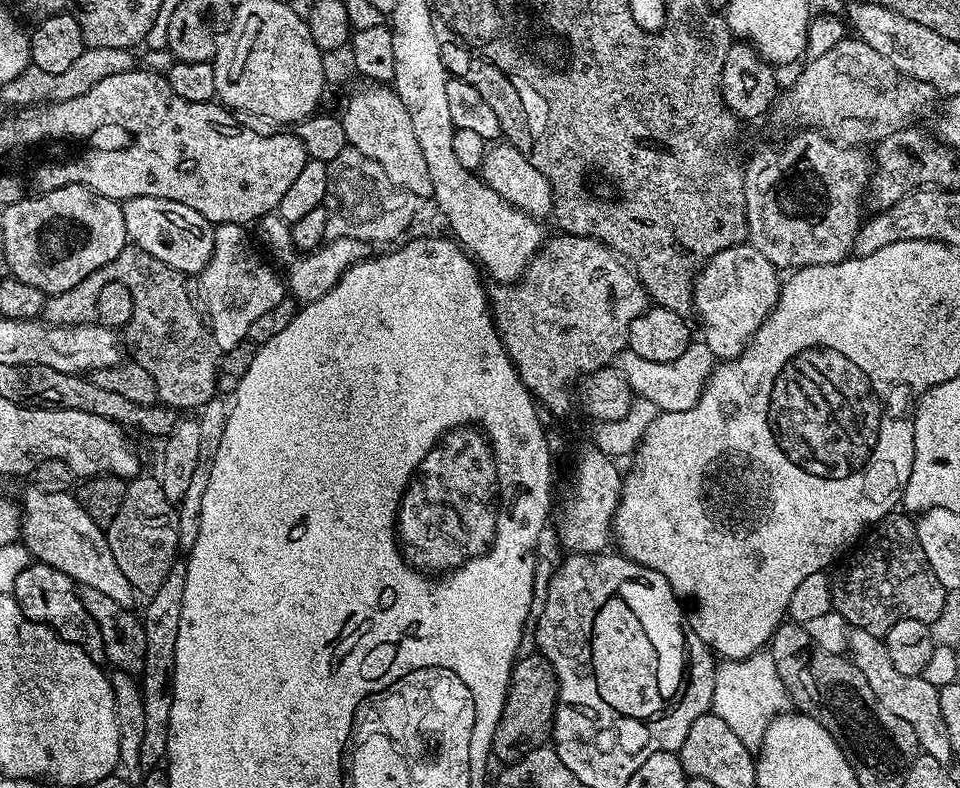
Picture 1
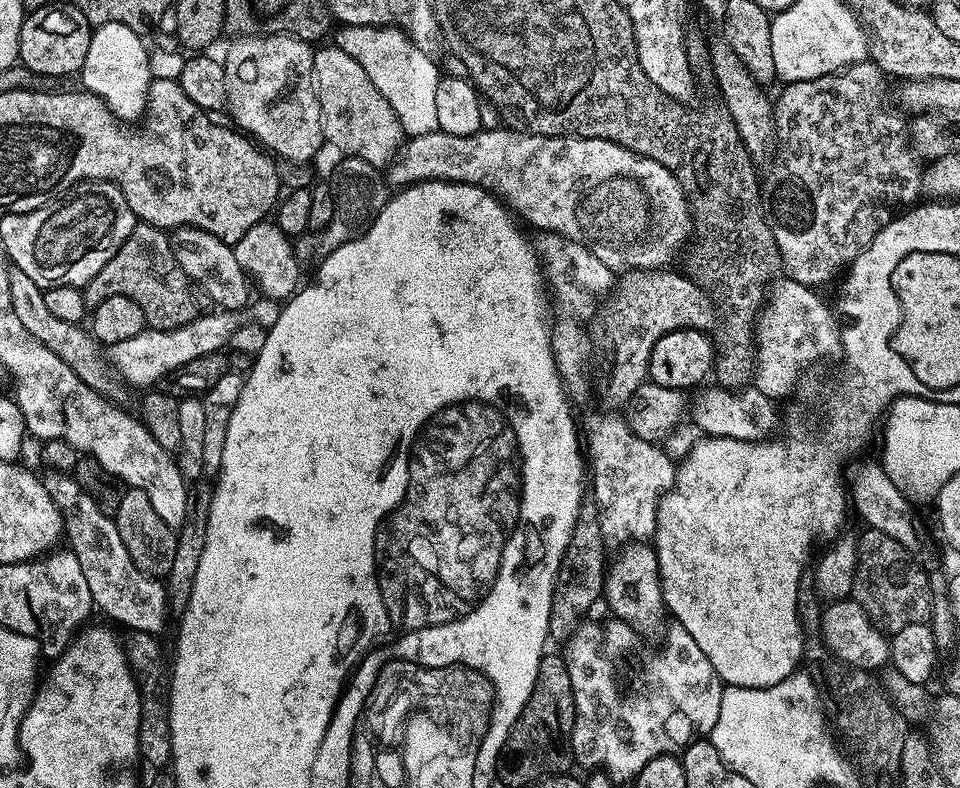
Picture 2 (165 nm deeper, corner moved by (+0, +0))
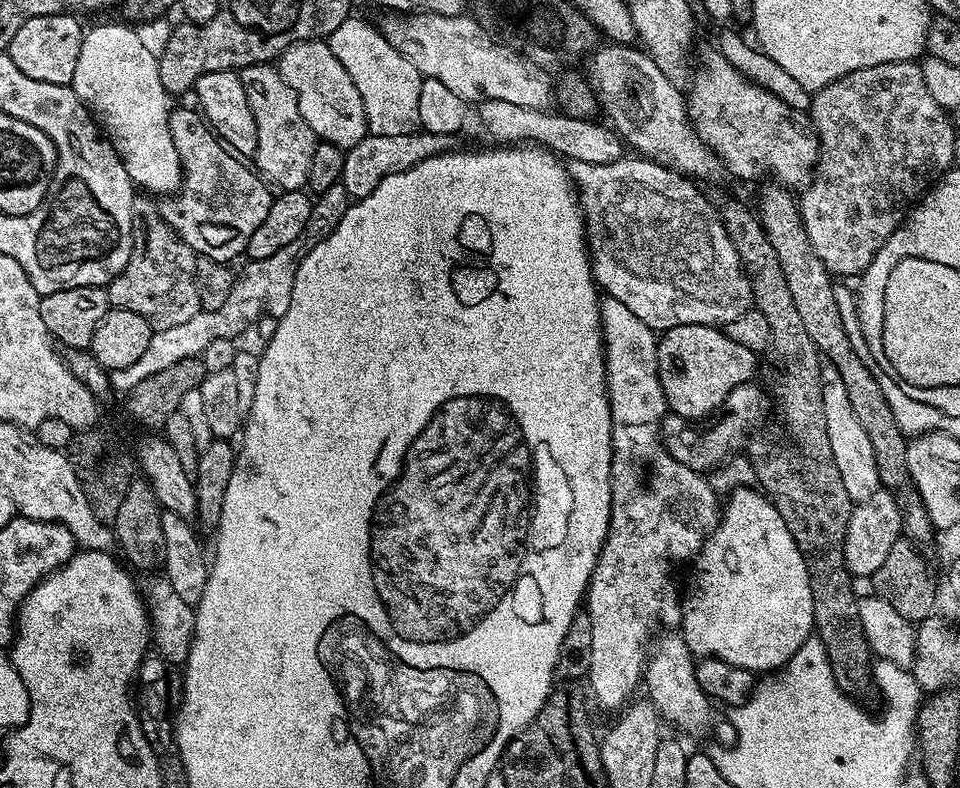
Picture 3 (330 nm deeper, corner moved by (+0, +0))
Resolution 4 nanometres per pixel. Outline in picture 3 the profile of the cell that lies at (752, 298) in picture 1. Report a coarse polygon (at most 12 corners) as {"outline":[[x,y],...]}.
{"outline":[[835,370],[823,373],[824,428],[856,504],[881,491],[874,446]]}

